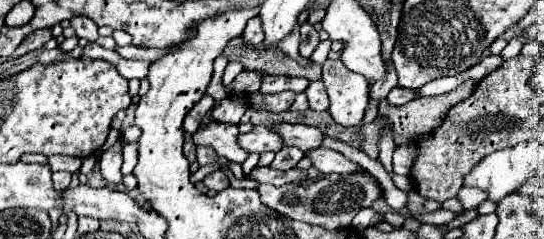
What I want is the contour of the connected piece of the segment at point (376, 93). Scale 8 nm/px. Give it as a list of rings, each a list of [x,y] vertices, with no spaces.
[[[389,61],[387,63],[387,75],[371,85],[371,103],[379,105],[395,85],[397,85],[397,73],[393,69],[393,63]]]

